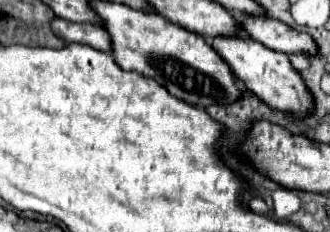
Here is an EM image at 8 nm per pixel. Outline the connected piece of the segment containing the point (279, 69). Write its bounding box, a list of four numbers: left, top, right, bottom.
[212,36,314,116]

